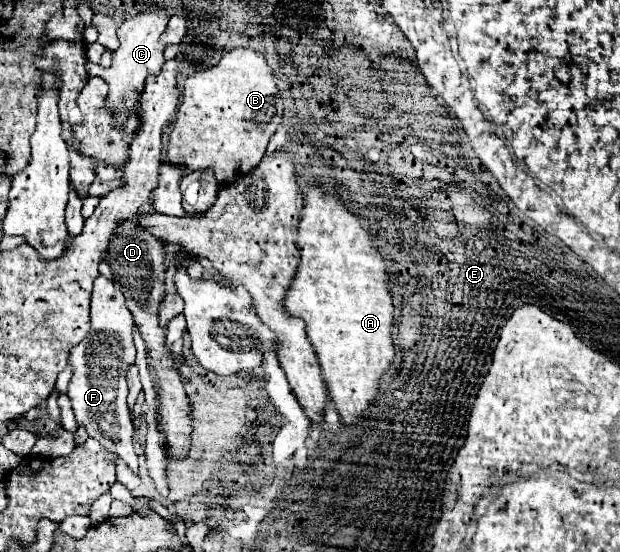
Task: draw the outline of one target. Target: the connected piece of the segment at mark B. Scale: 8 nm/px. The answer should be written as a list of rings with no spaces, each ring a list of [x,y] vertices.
[[[234,47],[218,65],[198,71],[184,81],[184,97],[166,155],[168,159],[182,157],[184,165],[176,165],[176,169],[184,169],[186,175],[214,167],[216,181],[232,185],[232,181],[238,181],[238,177],[244,177],[260,163],[282,115],[284,101],[264,53],[250,47]]]

